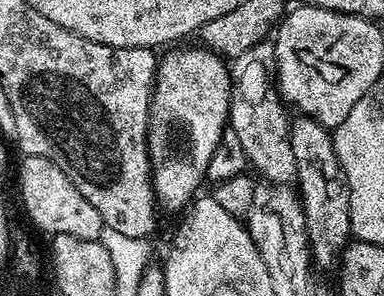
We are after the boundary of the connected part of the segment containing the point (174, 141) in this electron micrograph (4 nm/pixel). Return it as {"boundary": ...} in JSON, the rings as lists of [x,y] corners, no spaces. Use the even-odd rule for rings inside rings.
{"boundary":[[[186,46],[175,47],[170,50],[175,52],[168,53],[166,57],[163,55],[158,61],[158,72],[154,75],[154,92],[150,96],[150,125],[146,131],[154,199],[165,211],[167,208],[170,212],[179,211],[178,213],[199,195],[198,187],[206,180],[208,161],[212,158],[230,118],[230,70],[227,61],[205,46],[182,47]]]}

